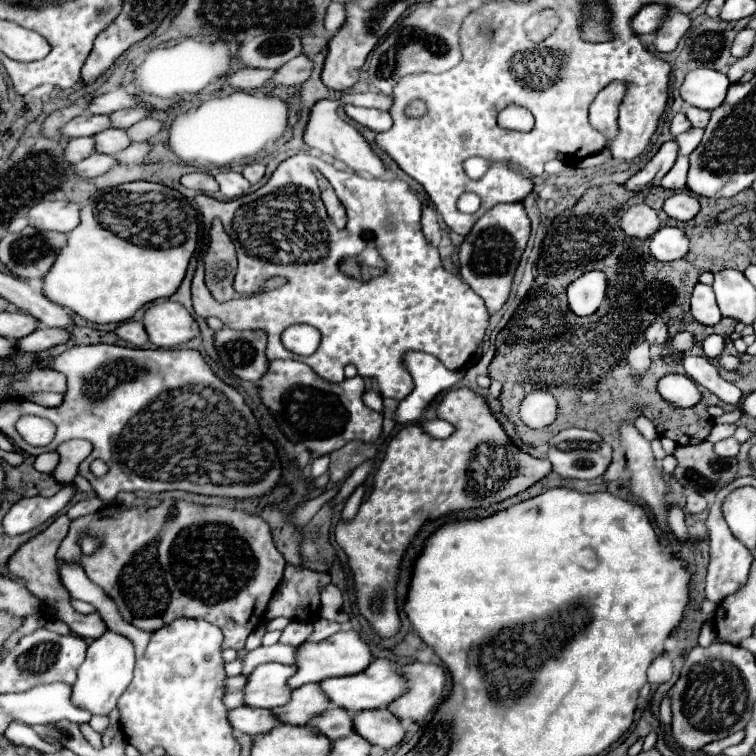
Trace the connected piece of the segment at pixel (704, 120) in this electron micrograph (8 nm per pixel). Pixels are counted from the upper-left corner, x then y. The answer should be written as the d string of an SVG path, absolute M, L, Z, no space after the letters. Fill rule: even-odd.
M688 106L684 112L686 112L688 120L692 122L692 126L696 126L696 128L706 128L706 124L708 124L708 120L710 120L710 112L708 112L708 110Z

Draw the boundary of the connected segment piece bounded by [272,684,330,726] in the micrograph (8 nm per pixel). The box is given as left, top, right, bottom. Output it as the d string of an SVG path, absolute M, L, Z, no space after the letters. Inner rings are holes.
M304 684L302 688L296 688L290 696L290 702L272 708L272 714L284 722L284 724L298 724L304 726L314 714L320 714L322 710L328 708L328 700L322 694L318 684Z

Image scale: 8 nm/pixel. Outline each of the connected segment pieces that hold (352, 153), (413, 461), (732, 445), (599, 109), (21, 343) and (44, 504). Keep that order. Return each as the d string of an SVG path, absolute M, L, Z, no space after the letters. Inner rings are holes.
M318 100L310 108L310 118L308 118L308 124L304 128L304 144L310 148L316 148L316 150L320 150L336 160L342 160L356 174L370 172L370 176L380 178L386 172L382 160L372 152L372 148L364 142L362 134L354 126L350 126L348 122L338 118L336 108L338 108L338 100Z
M470 388L448 390L436 404L436 416L450 422L456 428L454 434L446 440L428 440L428 434L418 424L404 426L387 442L384 460L374 474L372 490L362 502L356 520L338 522L336 526L336 542L346 552L348 570L354 578L358 610L380 638L392 638L400 632L396 582L404 552L424 522L452 514L452 510L460 512L500 504L552 472L548 460L520 452L486 398ZM374 592L380 592L384 600L384 612L380 614L370 610Z
M726 438L726 440L720 440L714 444L714 452L722 458L730 458L730 456L736 456L740 452L740 442L736 438Z
M614 82L608 84L590 106L590 124L608 138L616 136L618 104L622 102L622 96L624 96L624 84Z
M38 328L32 334L16 340L16 350L18 352L44 352L50 346L62 344L70 338L70 334L66 330L60 328Z
M66 486L52 498L34 496L34 498L18 500L10 508L10 512L4 516L4 522L2 522L4 532L8 536L20 536L20 534L26 534L26 532L42 526L46 520L56 516L68 504L68 500L72 496L74 496L74 490L70 486Z

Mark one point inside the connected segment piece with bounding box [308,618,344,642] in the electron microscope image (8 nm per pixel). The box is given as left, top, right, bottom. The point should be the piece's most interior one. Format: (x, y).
(322, 628)

